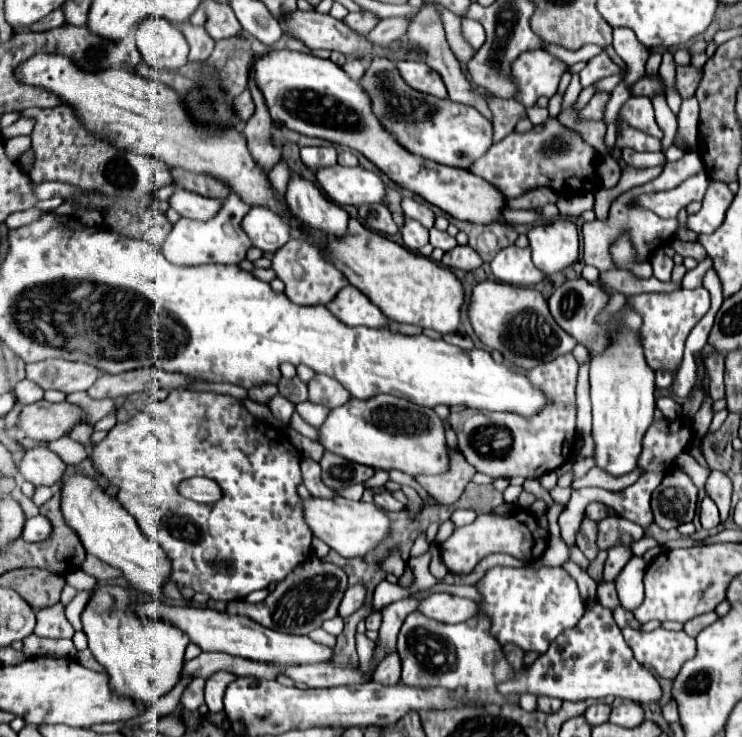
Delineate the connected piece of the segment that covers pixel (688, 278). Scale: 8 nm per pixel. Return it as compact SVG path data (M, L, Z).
M707 256L693 271L687 271L685 277L683 277L683 287L687 289L693 289L693 287L701 287L701 279L703 279L703 273L707 269L713 267L713 262L710 256Z

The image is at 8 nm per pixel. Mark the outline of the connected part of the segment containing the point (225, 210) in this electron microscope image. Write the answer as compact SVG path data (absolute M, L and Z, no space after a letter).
M231 193L227 199L221 201L221 211L209 221L195 221L195 219L179 219L173 225L173 231L167 235L163 243L165 259L173 265L203 265L203 263L239 263L245 259L247 249L251 247L249 237L241 231L239 223L251 209L237 193Z

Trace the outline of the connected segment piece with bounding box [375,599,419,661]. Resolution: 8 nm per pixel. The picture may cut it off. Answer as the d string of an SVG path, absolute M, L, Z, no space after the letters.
M401 599L395 603L389 603L387 607L383 607L381 615L383 615L383 623L379 629L379 643L375 649L377 659L381 661L387 653L395 651L395 643L397 643L397 636L403 619L413 613L417 609L417 599Z

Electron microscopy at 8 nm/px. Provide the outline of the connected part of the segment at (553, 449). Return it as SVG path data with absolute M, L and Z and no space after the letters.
M561 355L549 363L541 363L527 371L533 385L539 385L551 397L555 407L543 409L533 419L515 413L489 413L477 409L463 409L449 415L449 423L457 435L457 445L469 465L491 479L539 479L541 475L561 467L573 453L575 433L575 385L577 361L573 355Z

